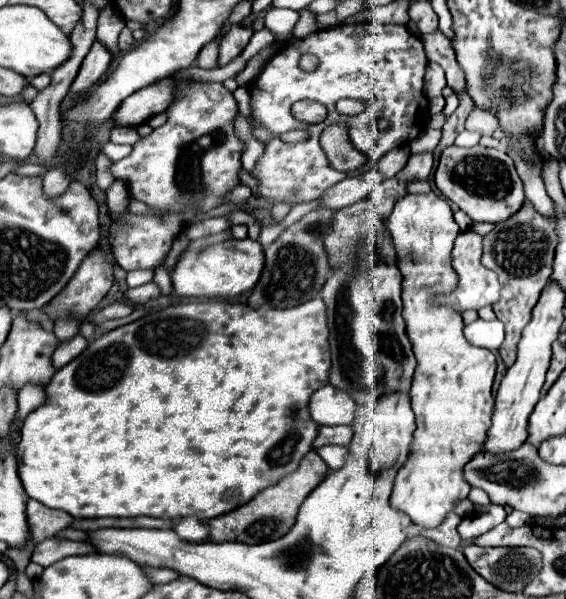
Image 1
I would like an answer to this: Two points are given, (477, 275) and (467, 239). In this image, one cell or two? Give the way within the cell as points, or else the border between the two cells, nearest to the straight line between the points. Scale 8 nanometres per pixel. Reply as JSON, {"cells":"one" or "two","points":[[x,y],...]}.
{"cells":"one","points":[[468,268]]}

